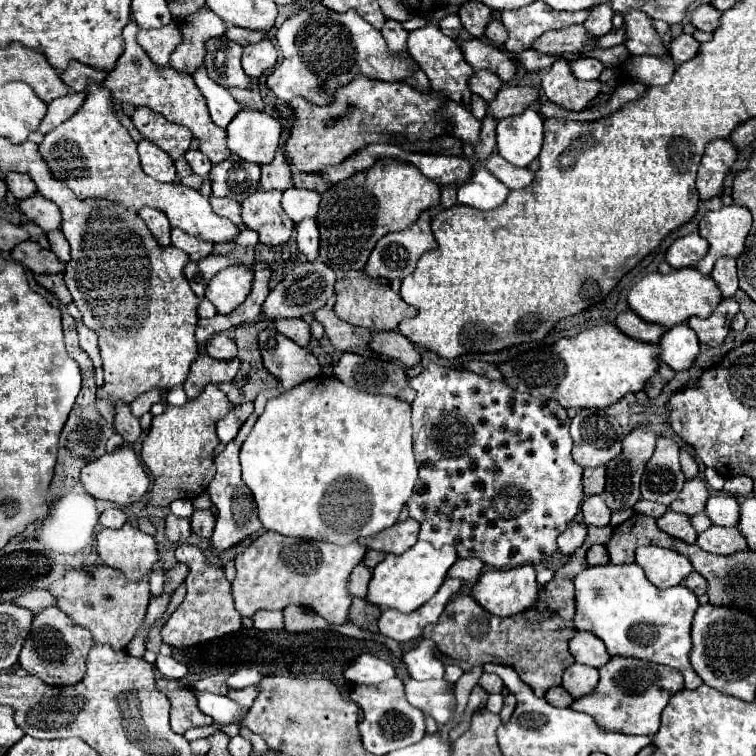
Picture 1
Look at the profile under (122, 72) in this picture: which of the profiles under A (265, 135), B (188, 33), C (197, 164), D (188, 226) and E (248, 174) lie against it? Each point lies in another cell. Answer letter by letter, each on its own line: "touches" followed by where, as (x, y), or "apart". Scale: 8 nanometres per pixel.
A: touches (225, 143)
B: touches (179, 70)
C: touches (206, 156)
D: touches (108, 90)
E: touches (222, 161)

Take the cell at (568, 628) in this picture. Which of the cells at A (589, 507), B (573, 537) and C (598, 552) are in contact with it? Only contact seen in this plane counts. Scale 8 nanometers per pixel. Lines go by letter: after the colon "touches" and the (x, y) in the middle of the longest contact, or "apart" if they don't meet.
A: touches (598, 526)
B: touches (583, 541)
C: touches (588, 549)

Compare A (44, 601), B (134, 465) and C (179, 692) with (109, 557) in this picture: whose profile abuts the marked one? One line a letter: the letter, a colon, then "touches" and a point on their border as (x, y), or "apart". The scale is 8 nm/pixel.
A: apart
B: apart
C: apart

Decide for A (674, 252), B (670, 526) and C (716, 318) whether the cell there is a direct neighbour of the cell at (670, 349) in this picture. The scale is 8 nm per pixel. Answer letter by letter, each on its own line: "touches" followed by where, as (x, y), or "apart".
A: apart
B: apart
C: touches (694, 332)

